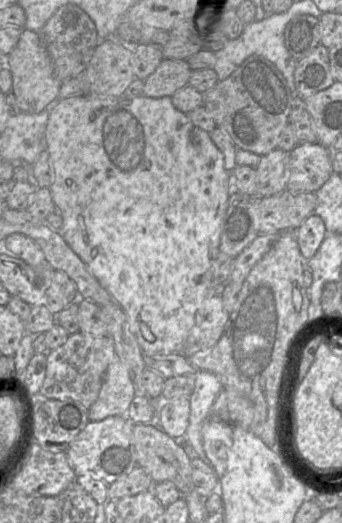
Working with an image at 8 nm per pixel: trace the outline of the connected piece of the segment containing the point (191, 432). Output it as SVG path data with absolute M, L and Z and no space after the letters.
M197 370L194 376L195 387L189 396L190 415L185 434L187 444L202 460L209 464L208 458L200 446L201 425L210 417L210 409L223 390L223 386L218 377L212 372Z

